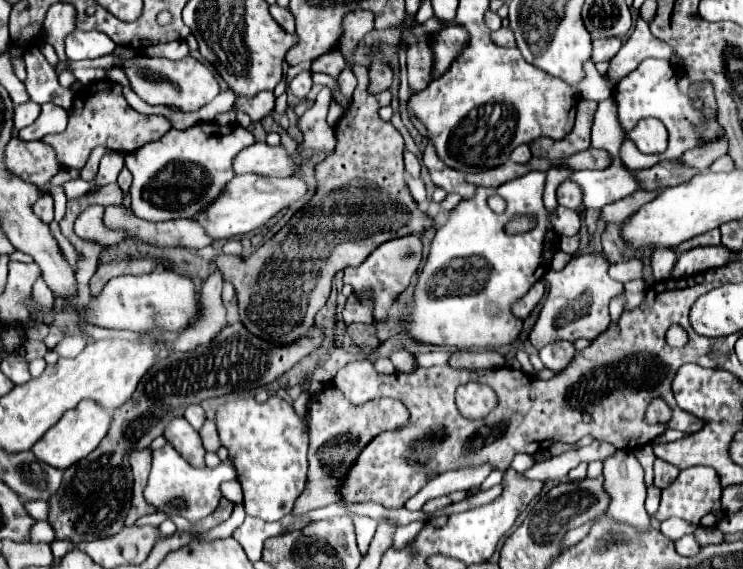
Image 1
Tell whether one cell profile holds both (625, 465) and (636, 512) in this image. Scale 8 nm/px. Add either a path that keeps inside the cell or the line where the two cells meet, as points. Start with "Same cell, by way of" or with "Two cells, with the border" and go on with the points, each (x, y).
Same cell, by way of (633, 488)

